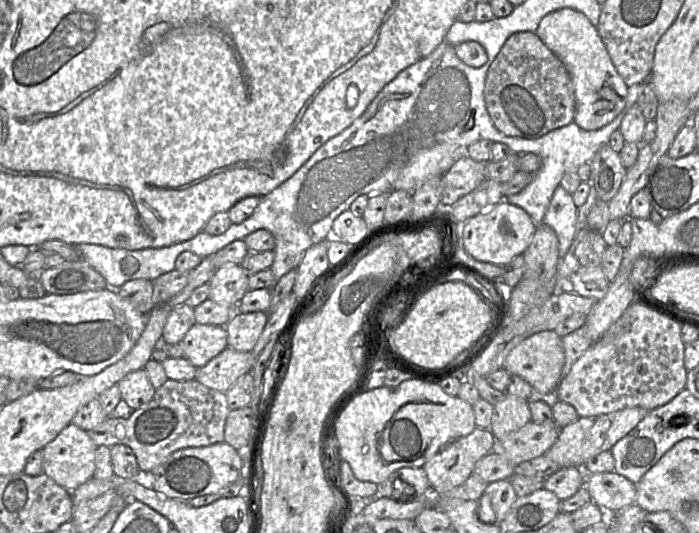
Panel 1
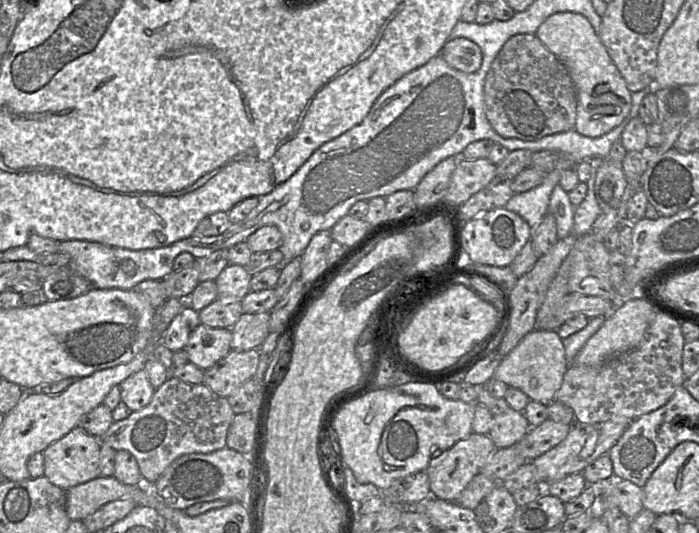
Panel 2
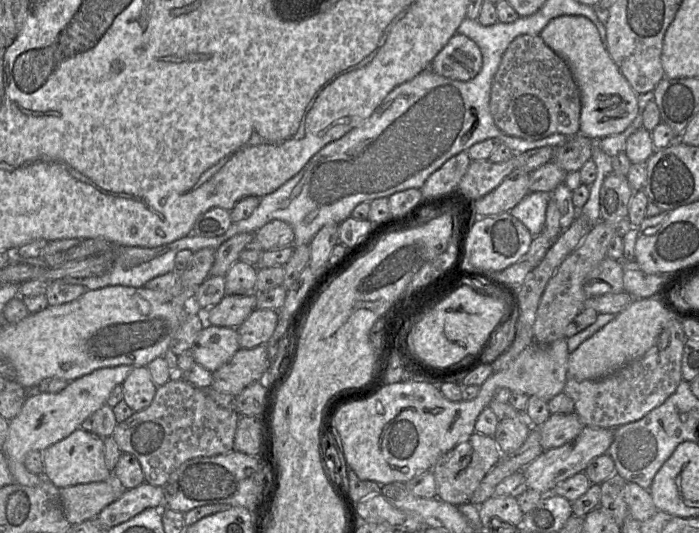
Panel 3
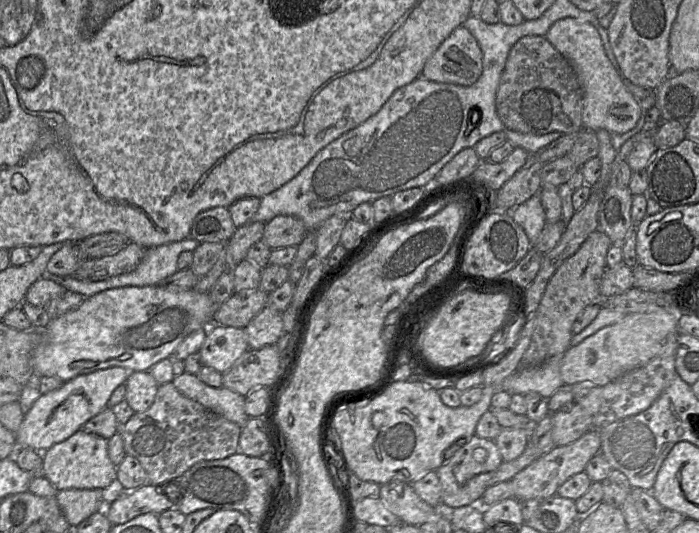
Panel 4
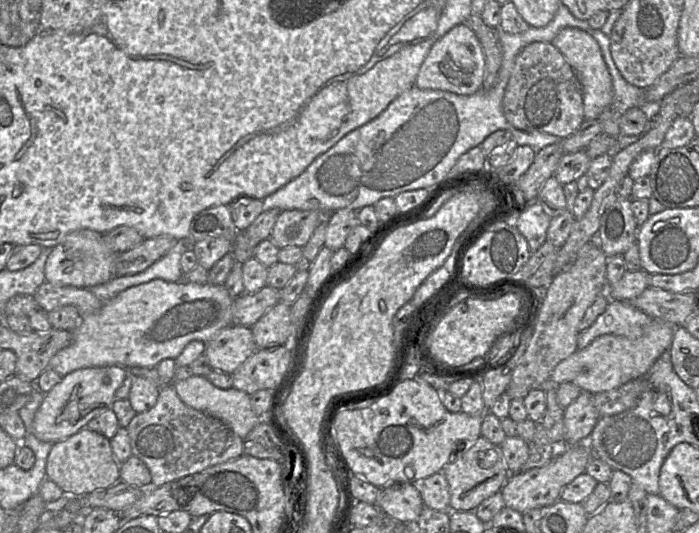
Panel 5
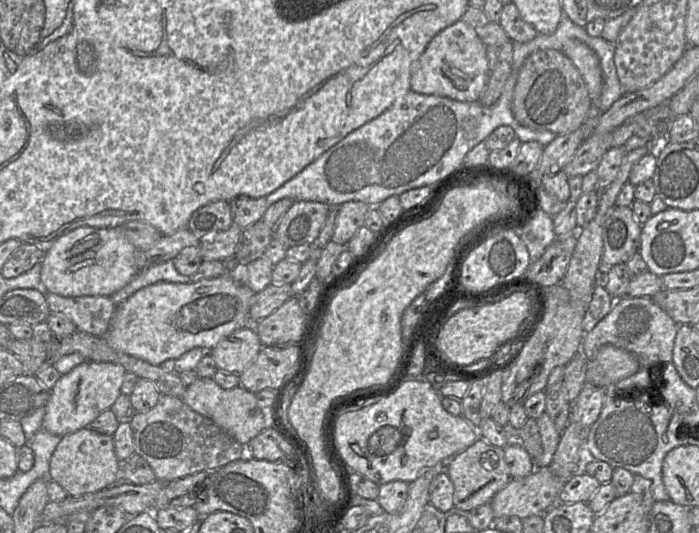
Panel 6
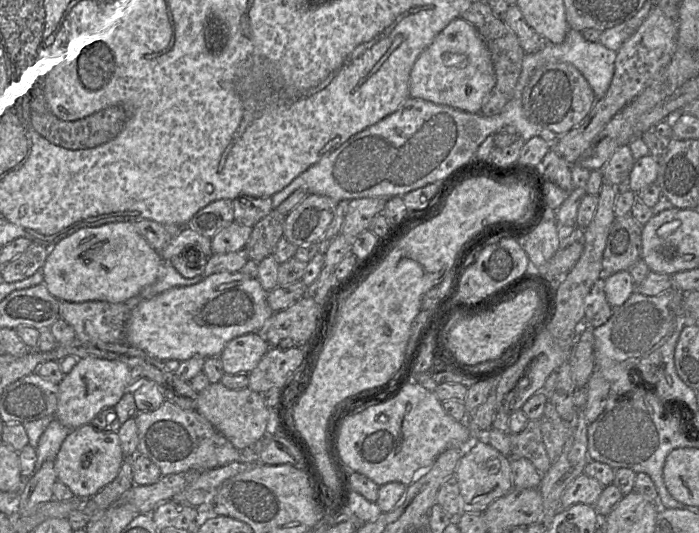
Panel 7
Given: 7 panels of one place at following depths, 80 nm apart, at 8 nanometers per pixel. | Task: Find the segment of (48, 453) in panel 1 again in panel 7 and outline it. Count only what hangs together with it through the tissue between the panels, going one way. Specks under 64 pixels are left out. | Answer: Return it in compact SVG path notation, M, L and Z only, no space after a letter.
M90 423L70 430L54 461L58 481L66 485L79 499L89 499L111 483L125 459L118 434L100 431Z

